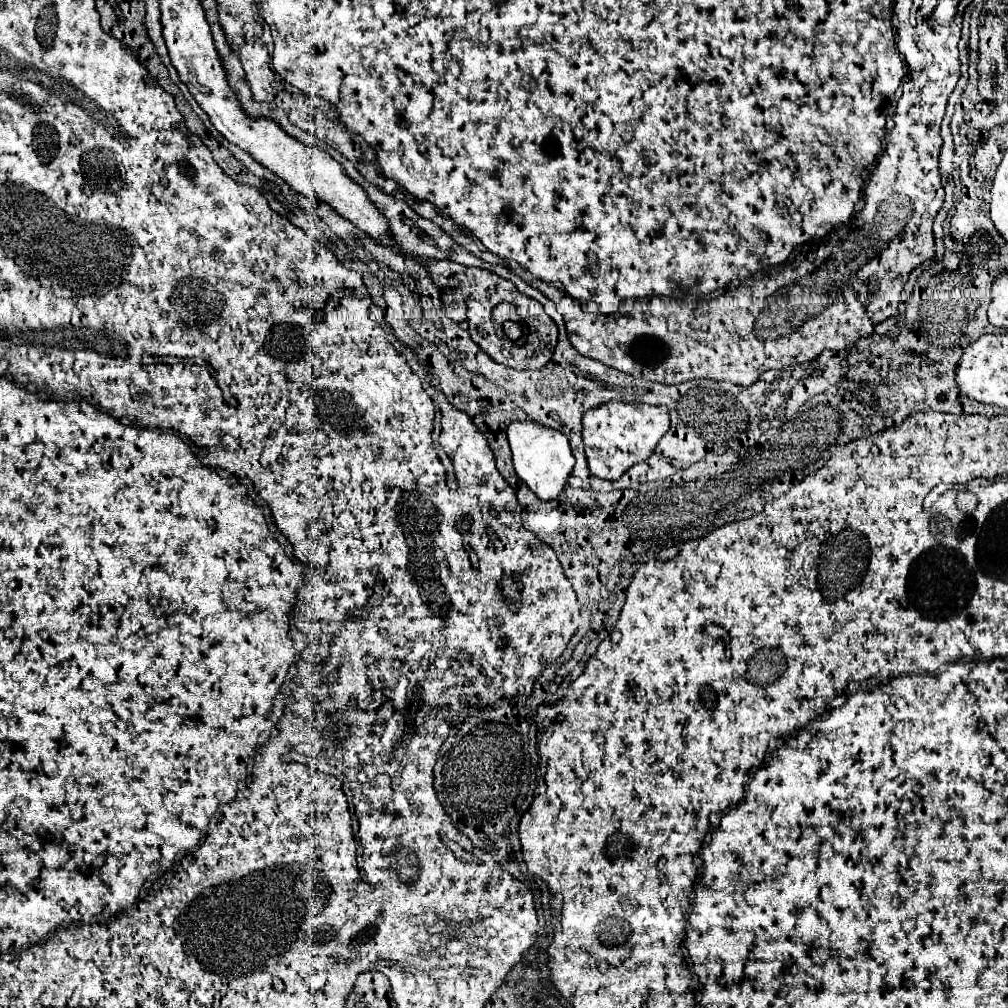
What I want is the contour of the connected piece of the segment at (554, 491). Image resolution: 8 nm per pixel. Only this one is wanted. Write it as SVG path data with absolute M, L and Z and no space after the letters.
M515 421L507 429L509 447L513 451L513 465L519 479L541 499L555 501L567 487L567 479L573 471L575 457L571 453L569 441L561 431L543 427L535 421Z

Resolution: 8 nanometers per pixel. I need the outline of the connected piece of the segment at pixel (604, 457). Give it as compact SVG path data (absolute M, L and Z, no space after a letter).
M611 401L587 411L583 415L583 441L591 473L601 479L619 479L627 467L645 461L667 431L669 409L665 406Z

